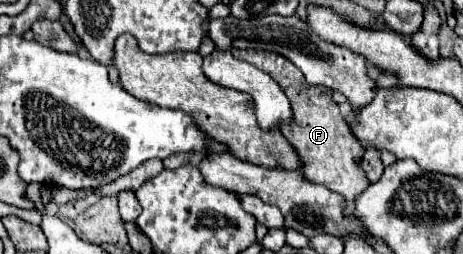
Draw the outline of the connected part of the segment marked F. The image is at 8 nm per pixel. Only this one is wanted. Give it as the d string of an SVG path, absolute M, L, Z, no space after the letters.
M233 49L231 51L235 59L247 61L261 71L269 73L279 87L285 91L289 101L293 103L293 115L297 115L297 127L285 127L281 131L285 139L291 143L291 147L297 151L301 159L301 175L309 183L321 183L329 187L331 191L339 193L345 199L345 215L351 217L355 211L355 199L371 185L367 179L361 161L363 161L363 147L353 139L353 133L349 131L349 125L339 113L339 105L331 97L331 89L323 85L309 85L301 71L293 67L285 57L271 53L271 51L255 51L255 49Z

